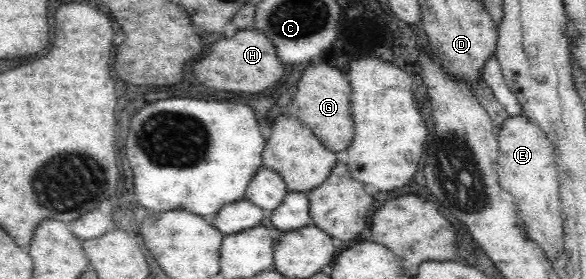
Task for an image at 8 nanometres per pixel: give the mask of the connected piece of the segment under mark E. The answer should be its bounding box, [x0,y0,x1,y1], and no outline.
[497,115,564,263]

